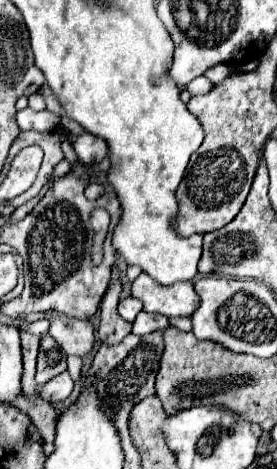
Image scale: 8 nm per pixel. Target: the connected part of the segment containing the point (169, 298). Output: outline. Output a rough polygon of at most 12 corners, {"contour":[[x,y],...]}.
{"contour":[[145,272],[133,296],[145,312],[191,316],[199,308],[193,282],[163,286]]}

